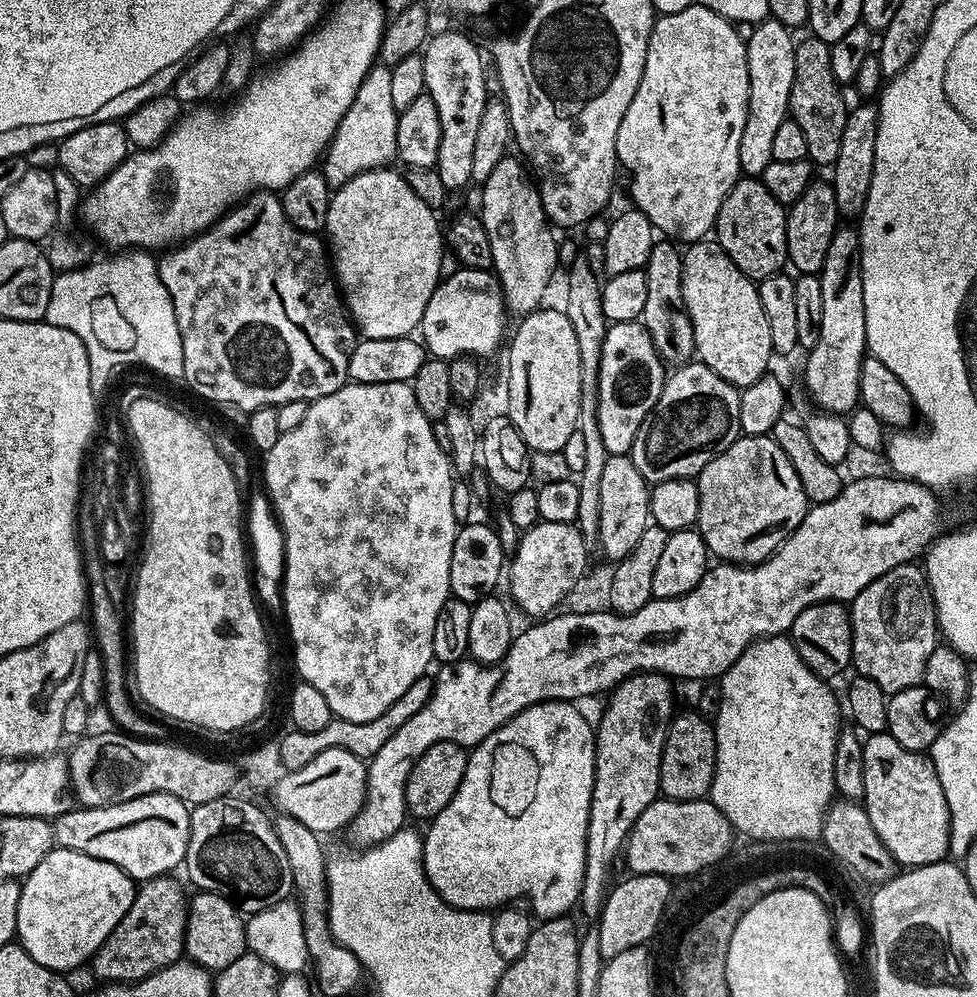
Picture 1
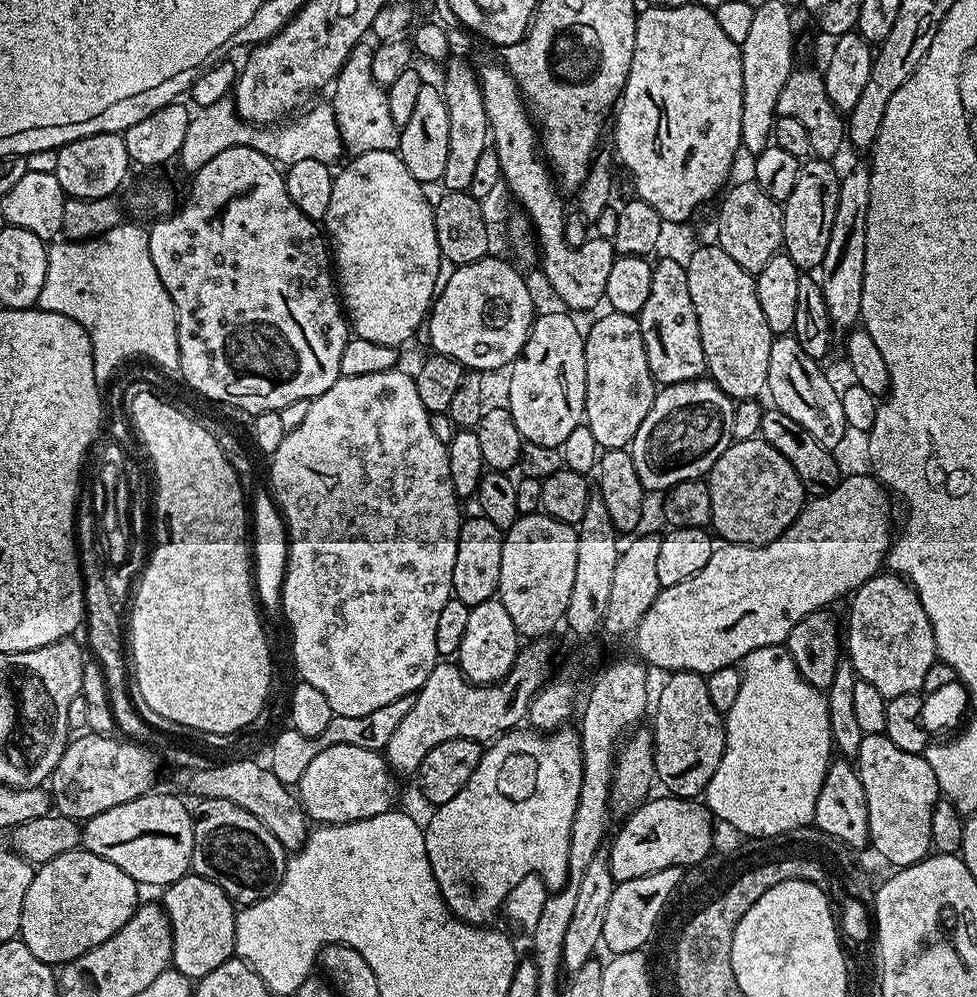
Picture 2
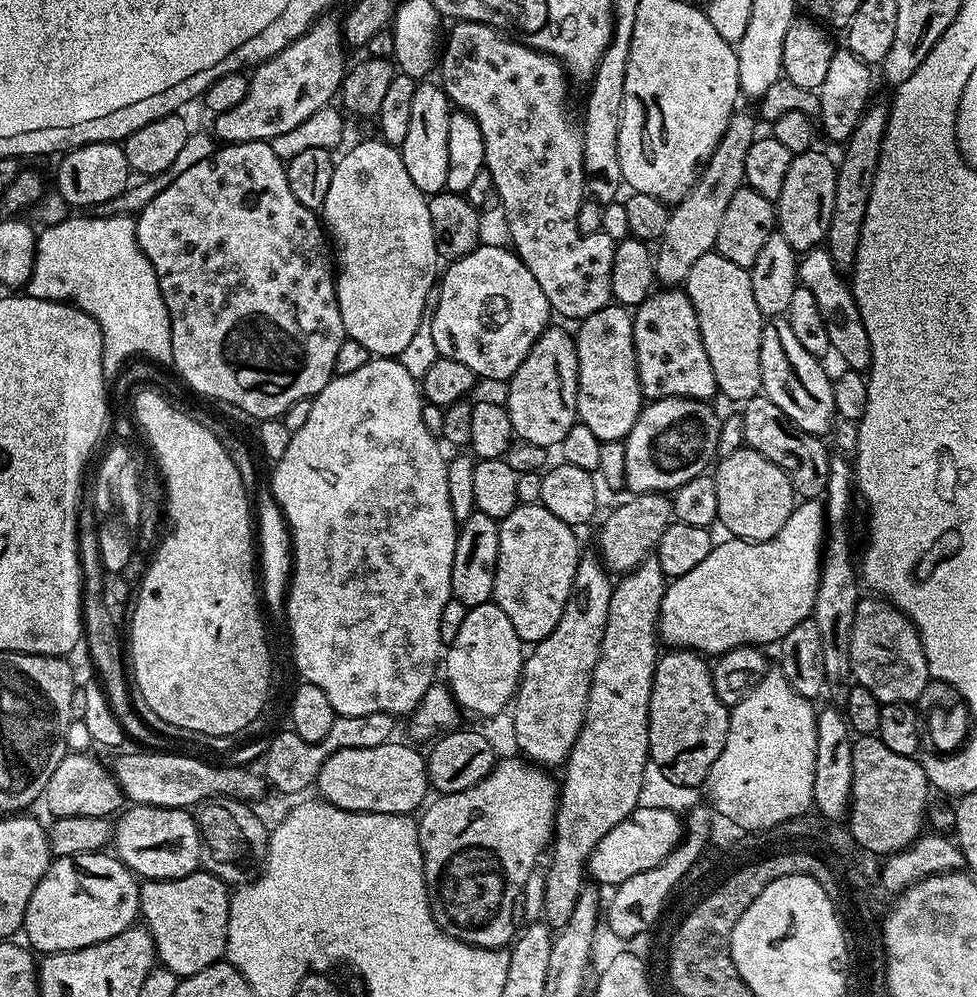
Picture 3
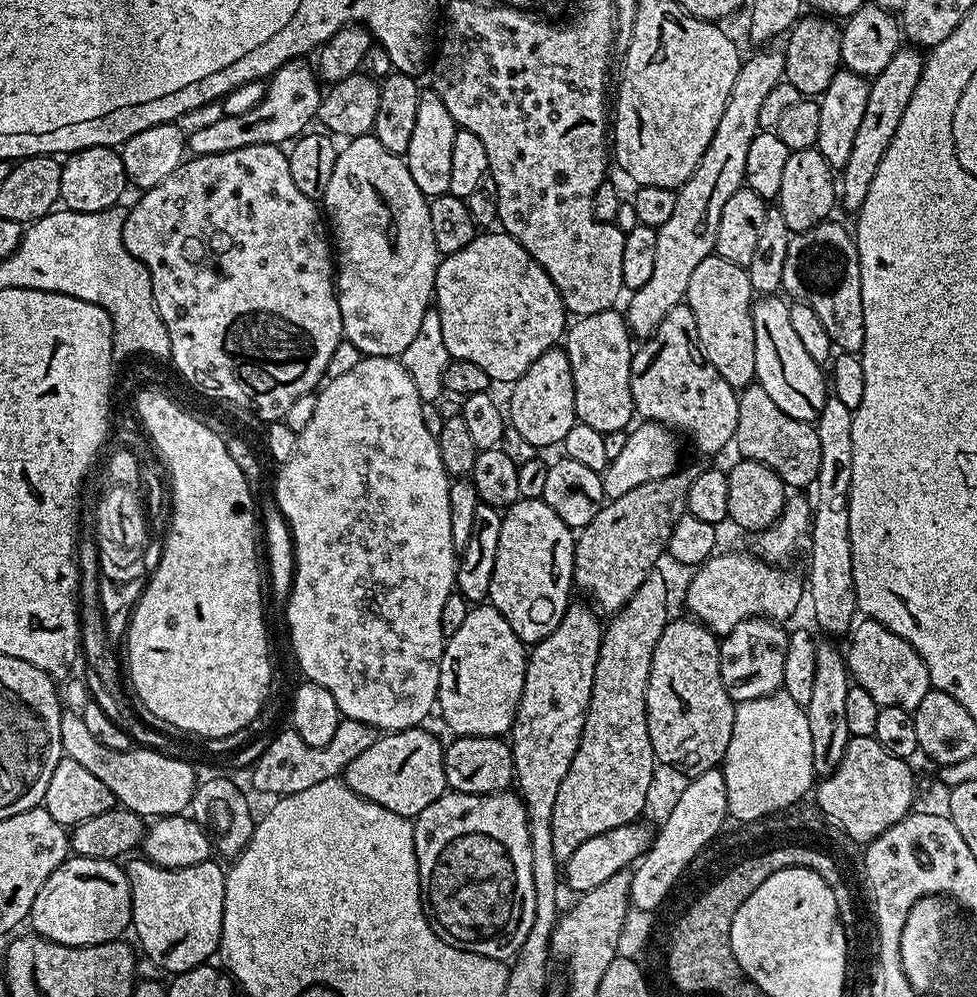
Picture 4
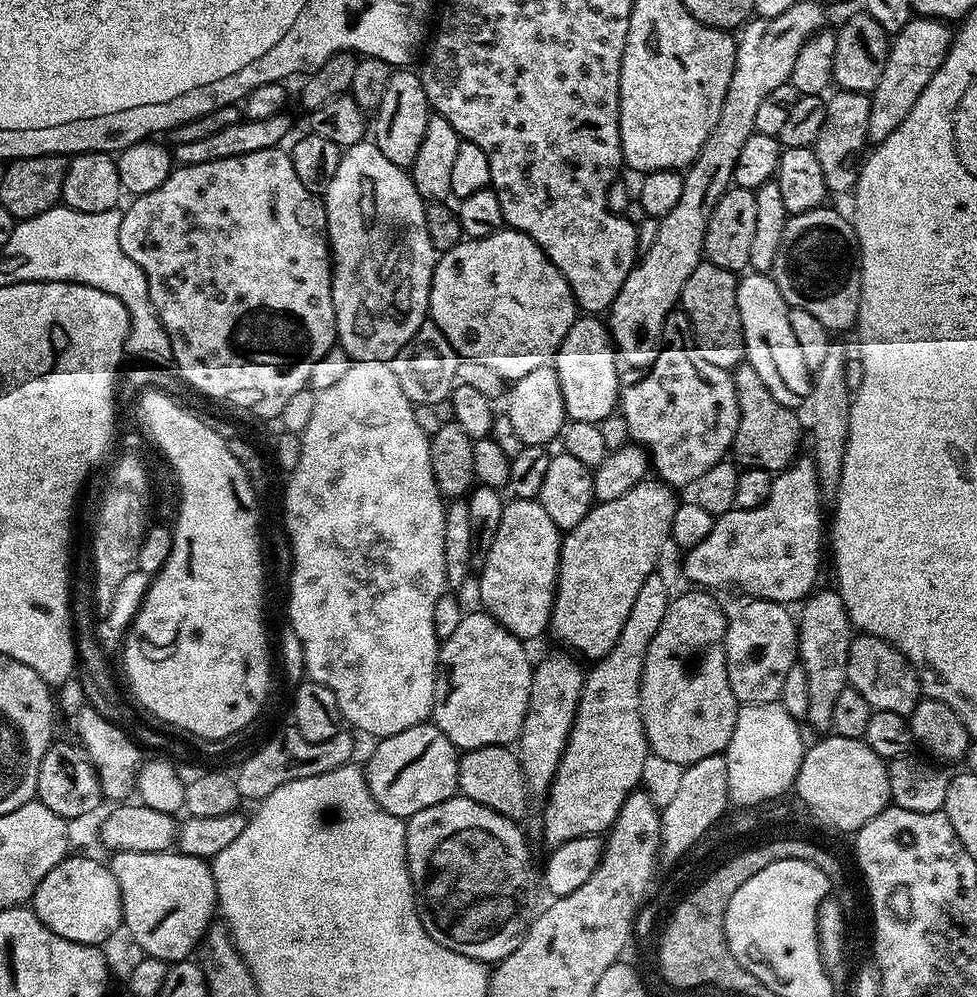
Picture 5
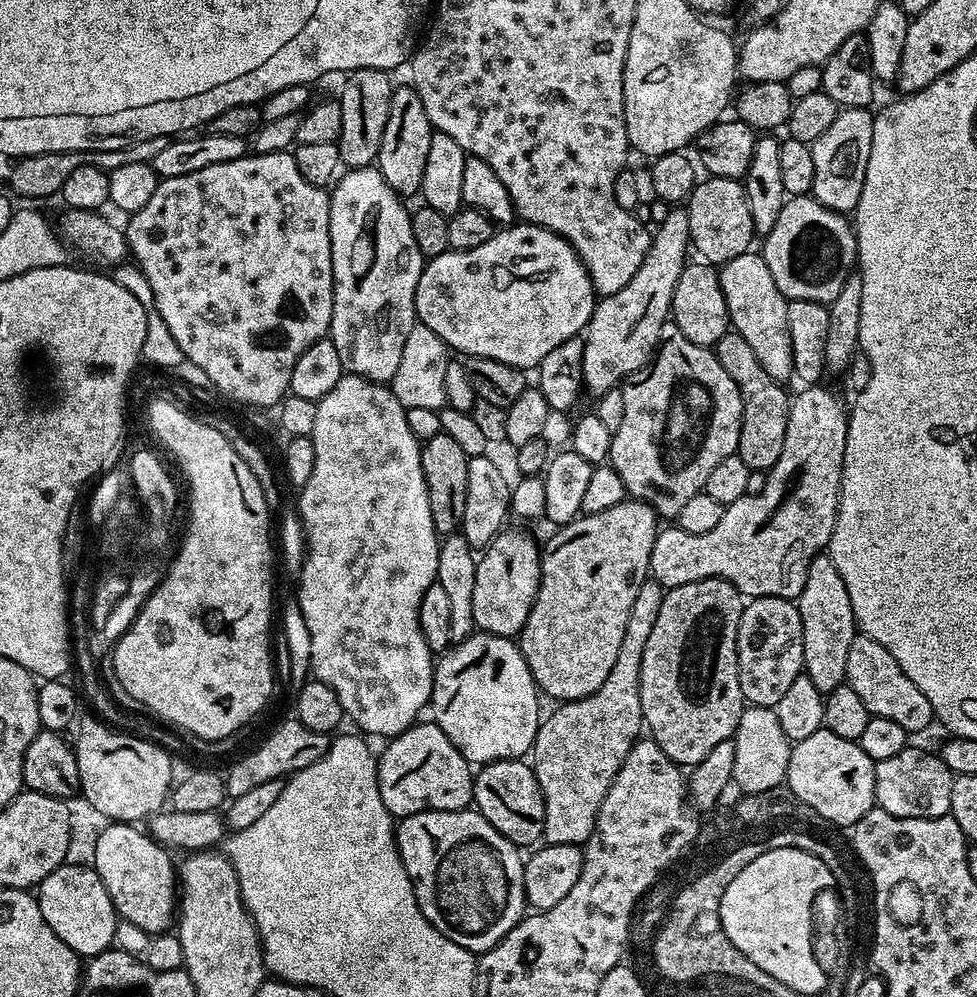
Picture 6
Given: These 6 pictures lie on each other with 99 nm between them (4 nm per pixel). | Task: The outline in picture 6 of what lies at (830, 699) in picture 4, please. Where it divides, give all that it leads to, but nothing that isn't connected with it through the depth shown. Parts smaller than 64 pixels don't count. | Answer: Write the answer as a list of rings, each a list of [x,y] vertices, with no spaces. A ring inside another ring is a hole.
[[[826,554],[815,556],[806,570],[806,586],[798,598],[804,639],[803,675],[814,682],[823,694],[833,692],[845,683],[846,658],[850,655],[850,642],[858,634],[854,610],[850,606],[850,594],[846,594],[846,582],[838,574],[838,566]]]

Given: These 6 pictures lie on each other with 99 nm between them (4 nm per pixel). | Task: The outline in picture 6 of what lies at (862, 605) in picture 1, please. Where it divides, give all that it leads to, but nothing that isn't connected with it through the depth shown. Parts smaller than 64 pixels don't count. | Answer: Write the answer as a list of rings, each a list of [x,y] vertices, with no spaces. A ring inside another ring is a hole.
[[[857,634],[854,642],[850,642],[850,655],[846,658],[844,678],[854,690],[854,694],[858,694],[862,702],[866,702],[866,710],[873,716],[891,718],[893,722],[898,722],[898,726],[905,728],[909,734],[916,734],[922,731],[928,723],[933,723],[934,713],[930,702],[926,702],[926,694],[922,694],[922,690],[918,690],[918,686],[914,686],[914,682],[910,682],[906,674],[902,674],[902,666],[894,662],[890,650],[874,642],[874,638]]]

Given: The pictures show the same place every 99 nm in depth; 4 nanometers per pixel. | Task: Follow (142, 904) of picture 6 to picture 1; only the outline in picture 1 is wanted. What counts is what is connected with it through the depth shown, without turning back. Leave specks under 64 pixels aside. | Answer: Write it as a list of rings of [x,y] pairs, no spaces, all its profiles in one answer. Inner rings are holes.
[[[197,891],[188,902],[188,921],[184,935],[184,950],[187,959],[193,964],[200,964],[209,973],[220,972],[230,962],[238,962],[248,951],[246,920],[222,894],[217,892]]]

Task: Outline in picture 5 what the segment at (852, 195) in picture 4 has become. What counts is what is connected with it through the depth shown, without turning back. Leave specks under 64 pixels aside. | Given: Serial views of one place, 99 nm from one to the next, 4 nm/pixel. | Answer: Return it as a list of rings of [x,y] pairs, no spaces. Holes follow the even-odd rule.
[[[916,16],[909,20],[906,26],[902,26],[900,32],[891,37],[886,67],[882,69],[882,78],[870,94],[872,101],[870,102],[868,139],[873,145],[881,144],[883,140],[890,138],[890,134],[894,134],[894,130],[898,130],[902,118],[906,118],[906,114],[910,114],[914,110],[914,102],[918,102],[918,94],[922,94],[922,90],[926,90],[926,82],[930,82],[930,78],[934,78],[934,74],[938,74],[938,66],[942,66],[952,45],[954,32],[953,29],[948,28],[951,27],[945,21],[932,20],[929,16]]]

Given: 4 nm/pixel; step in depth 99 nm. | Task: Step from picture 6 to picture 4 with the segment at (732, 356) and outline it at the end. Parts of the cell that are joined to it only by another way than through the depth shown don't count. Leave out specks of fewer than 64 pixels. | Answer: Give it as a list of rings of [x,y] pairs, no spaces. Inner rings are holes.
[[[758,382],[739,389],[738,426],[734,448],[745,460],[753,460],[764,464],[774,474],[778,474],[781,482],[792,490],[808,490],[815,485],[818,478],[818,434],[815,427],[807,420],[790,418],[786,410],[778,410],[778,405]]]

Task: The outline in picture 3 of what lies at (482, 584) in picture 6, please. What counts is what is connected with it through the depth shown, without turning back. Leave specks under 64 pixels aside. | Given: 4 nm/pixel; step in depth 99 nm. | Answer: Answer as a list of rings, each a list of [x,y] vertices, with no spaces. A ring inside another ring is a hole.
[[[543,504],[516,505],[505,520],[499,521],[498,566],[492,591],[494,602],[514,622],[521,641],[535,646],[558,626],[562,610],[570,598],[582,547],[576,541],[573,525],[554,518]]]

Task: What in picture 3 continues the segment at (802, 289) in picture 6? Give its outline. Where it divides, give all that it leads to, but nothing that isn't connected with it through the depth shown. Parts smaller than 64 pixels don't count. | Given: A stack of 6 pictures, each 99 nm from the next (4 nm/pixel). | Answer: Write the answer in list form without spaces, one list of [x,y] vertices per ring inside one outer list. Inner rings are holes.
[[[827,247],[811,248],[803,253],[798,260],[798,280],[818,301],[822,314],[826,318],[826,330],[830,334],[831,351],[837,352],[844,359],[843,367],[856,372],[867,373],[872,365],[870,350],[870,334],[866,334],[866,326],[862,322],[862,314],[852,297],[852,290],[847,279],[842,277],[841,269],[836,267],[834,258],[828,253]]]

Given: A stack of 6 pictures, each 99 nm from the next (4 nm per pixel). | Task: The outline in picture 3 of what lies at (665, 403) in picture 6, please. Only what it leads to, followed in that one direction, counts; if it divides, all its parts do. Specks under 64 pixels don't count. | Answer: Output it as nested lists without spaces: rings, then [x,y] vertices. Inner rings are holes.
[[[664,286],[653,291],[652,295],[647,296],[641,304],[635,305],[632,325],[634,326],[634,346],[636,347],[636,365],[640,375],[640,389],[644,391],[649,401],[671,396],[711,401],[712,395],[714,397],[717,395],[714,370],[710,366],[710,358],[702,342],[696,311],[683,287]]]

